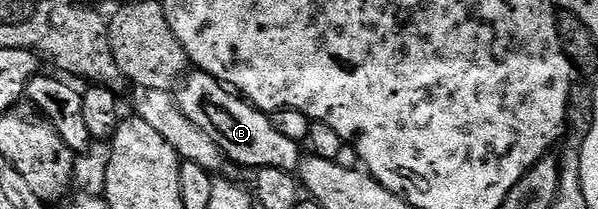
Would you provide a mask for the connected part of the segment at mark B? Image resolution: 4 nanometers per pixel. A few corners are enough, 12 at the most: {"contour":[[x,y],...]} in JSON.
{"contour":[[213,75],[174,99],[228,162],[295,173],[300,142]]}

